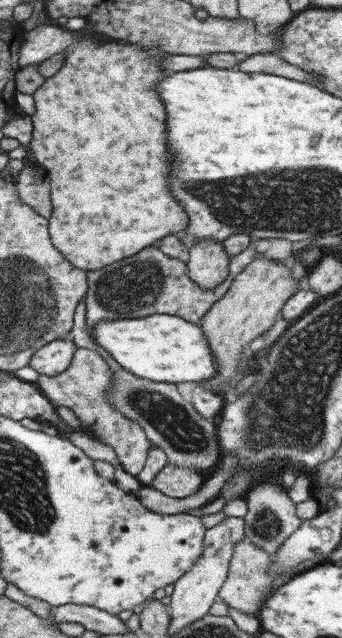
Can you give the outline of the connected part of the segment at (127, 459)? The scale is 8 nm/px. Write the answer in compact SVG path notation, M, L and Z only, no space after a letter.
M76 348L67 369L53 377L39 375L34 385L40 393L54 406L67 407L84 426L83 433L95 437L115 451L122 469L136 476L143 468L150 442L139 425L129 420L106 402L106 394L113 385L113 373L105 360L94 350Z

